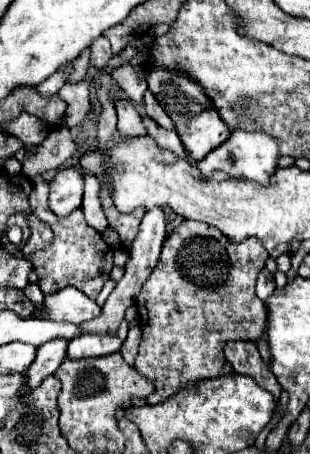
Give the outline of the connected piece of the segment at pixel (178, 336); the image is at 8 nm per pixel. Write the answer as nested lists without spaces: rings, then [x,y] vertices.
[[[184,221],[178,229],[172,231],[170,237],[166,237],[160,261],[152,269],[150,277],[146,279],[146,285],[142,285],[140,295],[136,297],[142,341],[134,367],[156,383],[152,399],[158,401],[154,403],[170,399],[188,383],[228,375],[232,369],[224,359],[224,345],[228,341],[262,337],[266,325],[266,307],[256,297],[254,285],[268,257],[268,251],[256,237],[248,237],[246,241],[234,243],[220,229],[214,229],[212,225],[206,225],[202,221]]]

